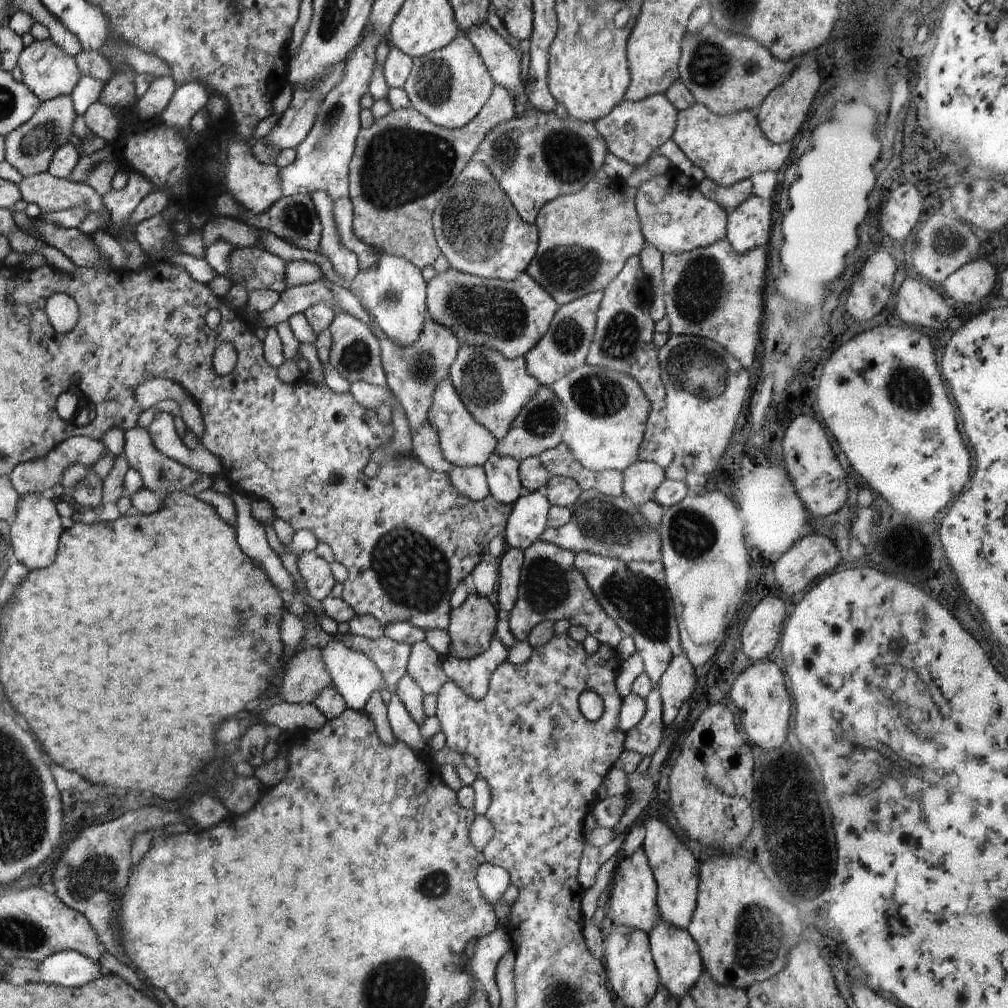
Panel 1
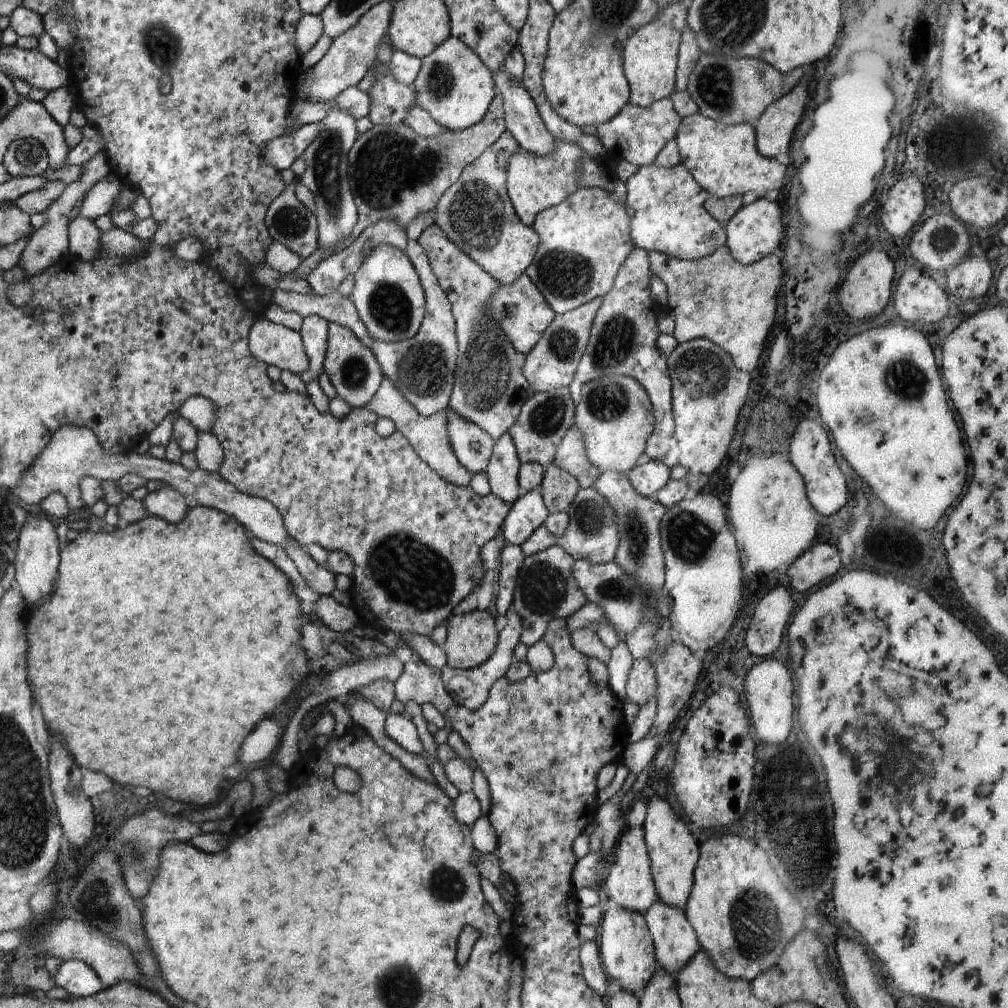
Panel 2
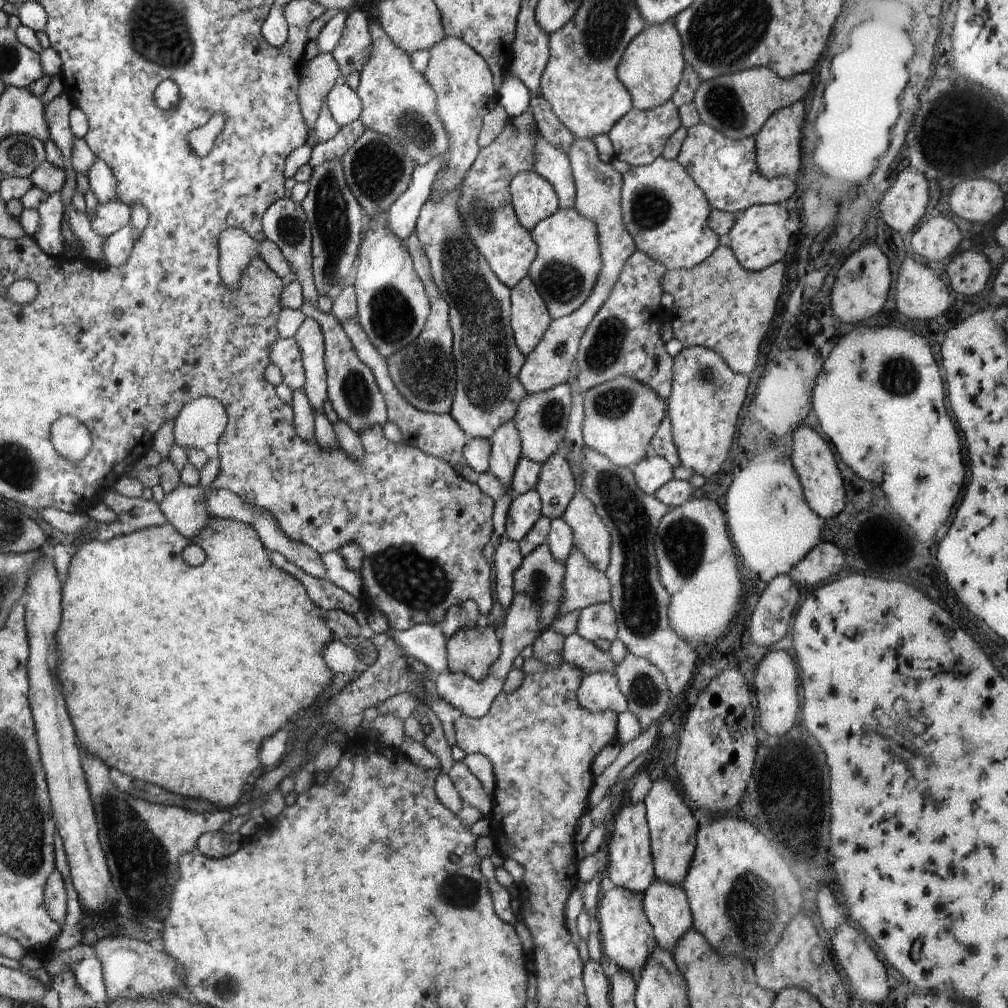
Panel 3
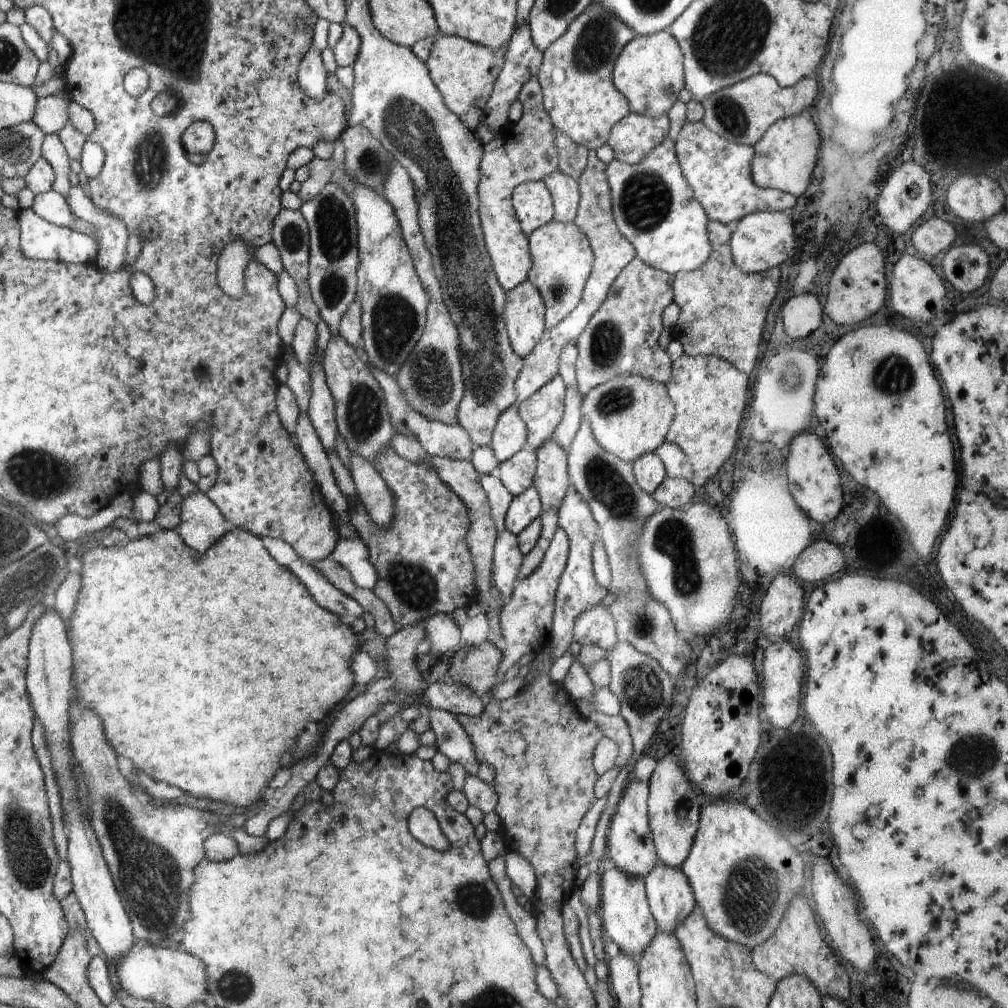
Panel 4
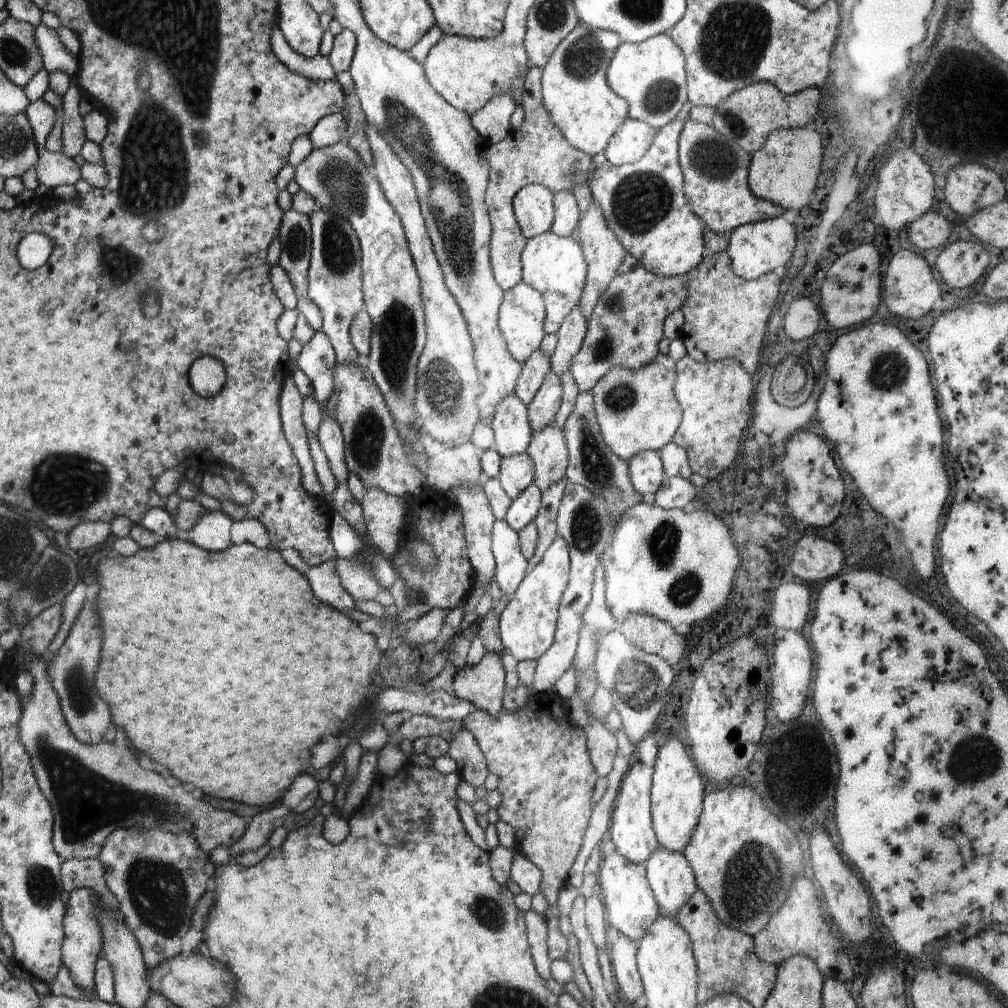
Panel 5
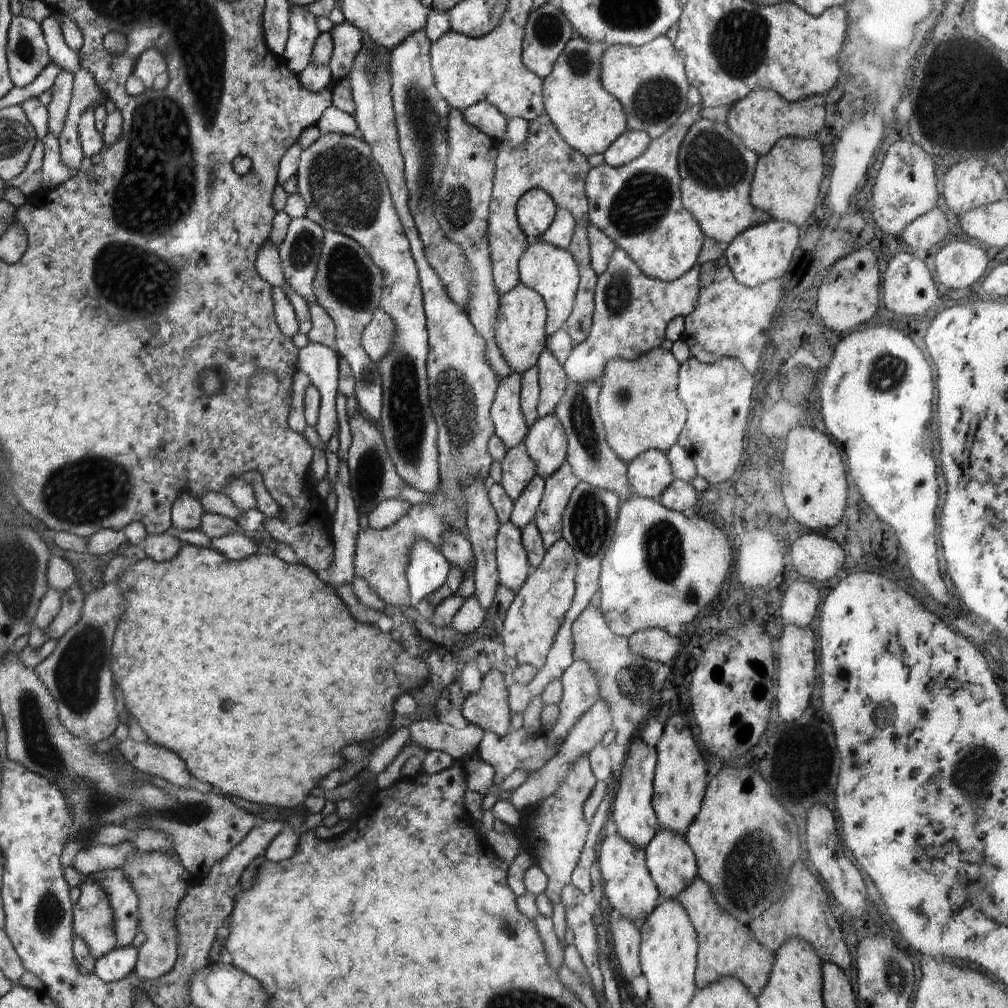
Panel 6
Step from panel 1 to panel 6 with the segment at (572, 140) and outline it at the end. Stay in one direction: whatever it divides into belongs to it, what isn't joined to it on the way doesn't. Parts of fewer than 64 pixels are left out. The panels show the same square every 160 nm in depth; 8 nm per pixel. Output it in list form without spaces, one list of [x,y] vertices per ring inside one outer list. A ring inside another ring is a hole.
[[[544,188],[528,190],[518,200],[516,215],[520,229],[530,240],[539,239],[555,218],[557,207]]]

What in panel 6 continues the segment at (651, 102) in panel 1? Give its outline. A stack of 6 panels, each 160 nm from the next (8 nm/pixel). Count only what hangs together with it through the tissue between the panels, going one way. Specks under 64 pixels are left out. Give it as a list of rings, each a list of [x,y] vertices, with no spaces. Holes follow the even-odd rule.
[[[627,129],[603,153],[605,164],[610,167],[624,167],[642,156],[650,142],[650,136],[646,132]]]

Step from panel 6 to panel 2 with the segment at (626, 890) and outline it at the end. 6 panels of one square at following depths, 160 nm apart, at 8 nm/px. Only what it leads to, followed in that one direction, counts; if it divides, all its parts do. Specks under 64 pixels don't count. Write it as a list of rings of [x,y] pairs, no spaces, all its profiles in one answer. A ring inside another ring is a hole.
[[[614,906],[602,914],[597,941],[608,980],[618,980],[622,989],[631,993],[647,985],[657,969],[657,960],[644,914]]]

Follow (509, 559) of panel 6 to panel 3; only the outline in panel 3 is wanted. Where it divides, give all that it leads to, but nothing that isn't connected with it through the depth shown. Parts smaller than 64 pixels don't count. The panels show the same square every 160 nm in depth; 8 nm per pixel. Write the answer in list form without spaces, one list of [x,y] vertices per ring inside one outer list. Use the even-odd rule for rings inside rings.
[[[508,537],[500,540],[493,556],[493,563],[496,568],[496,598],[506,610],[512,604],[516,593],[513,589],[513,576],[522,561],[519,543]]]

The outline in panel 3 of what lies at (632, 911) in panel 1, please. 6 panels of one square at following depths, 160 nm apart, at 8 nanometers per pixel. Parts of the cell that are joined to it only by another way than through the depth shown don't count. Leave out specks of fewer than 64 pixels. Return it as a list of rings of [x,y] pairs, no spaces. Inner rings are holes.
[[[640,802],[620,806],[614,820],[614,829],[608,842],[608,873],[614,886],[629,891],[644,894],[647,888],[655,881],[653,856],[651,853],[651,838],[645,815],[645,804]]]

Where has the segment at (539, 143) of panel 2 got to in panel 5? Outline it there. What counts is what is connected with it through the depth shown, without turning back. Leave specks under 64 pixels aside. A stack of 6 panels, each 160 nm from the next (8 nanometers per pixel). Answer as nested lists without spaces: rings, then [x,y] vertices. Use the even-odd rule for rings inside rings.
[[[561,190],[553,194],[554,218],[551,231],[561,237],[570,237],[579,224],[579,208],[572,191]]]

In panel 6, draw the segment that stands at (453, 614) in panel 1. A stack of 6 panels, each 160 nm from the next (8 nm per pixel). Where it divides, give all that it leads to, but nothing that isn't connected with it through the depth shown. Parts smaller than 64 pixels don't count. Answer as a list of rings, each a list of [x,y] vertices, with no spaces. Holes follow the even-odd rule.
[[[490,670],[484,674],[479,690],[466,696],[462,703],[462,714],[468,723],[500,737],[512,732],[509,693],[503,677],[502,672]]]

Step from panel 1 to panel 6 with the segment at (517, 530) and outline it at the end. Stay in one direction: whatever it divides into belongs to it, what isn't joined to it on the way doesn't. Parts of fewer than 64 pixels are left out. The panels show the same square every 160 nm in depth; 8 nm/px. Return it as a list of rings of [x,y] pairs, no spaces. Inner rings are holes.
[[[538,475],[534,476],[534,480],[526,486],[520,497],[513,502],[510,522],[518,529],[524,529],[535,520],[544,490],[545,480],[542,480]]]

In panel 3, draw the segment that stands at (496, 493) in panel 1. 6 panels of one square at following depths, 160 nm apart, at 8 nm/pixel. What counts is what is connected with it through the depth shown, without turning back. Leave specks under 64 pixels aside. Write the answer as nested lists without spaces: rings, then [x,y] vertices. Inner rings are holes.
[[[513,420],[501,424],[491,436],[490,443],[489,472],[504,484],[514,498],[518,495],[511,490],[511,480],[521,457],[521,438]]]

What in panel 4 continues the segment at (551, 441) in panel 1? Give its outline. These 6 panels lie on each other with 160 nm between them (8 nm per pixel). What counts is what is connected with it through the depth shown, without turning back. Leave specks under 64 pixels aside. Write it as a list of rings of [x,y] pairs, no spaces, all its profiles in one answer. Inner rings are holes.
[[[556,373],[556,376],[553,376],[540,390],[518,404],[520,418],[527,426],[527,448],[532,451],[535,452],[540,445],[552,438],[554,429],[560,424],[564,412],[565,389],[562,377]]]

